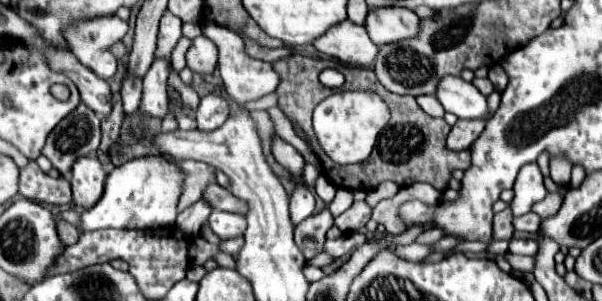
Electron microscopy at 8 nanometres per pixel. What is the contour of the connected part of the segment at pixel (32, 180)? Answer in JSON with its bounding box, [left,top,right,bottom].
[19,160,71,204]

